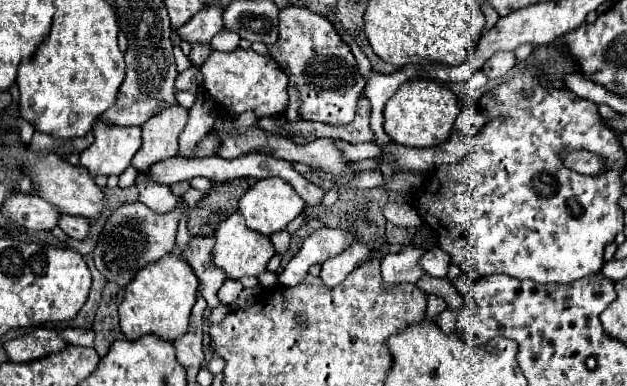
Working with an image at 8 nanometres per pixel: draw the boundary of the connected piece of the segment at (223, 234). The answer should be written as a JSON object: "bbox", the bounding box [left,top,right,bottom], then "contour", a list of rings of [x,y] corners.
{"bbox":[213,212,275,280],"contour":[[[241,212],[231,214],[223,224],[219,224],[219,228],[215,230],[215,240],[217,242],[213,248],[213,260],[233,280],[239,280],[241,276],[259,276],[261,272],[265,272],[267,262],[275,256],[271,238],[263,236],[261,232],[251,232],[251,228],[247,228]]]}

